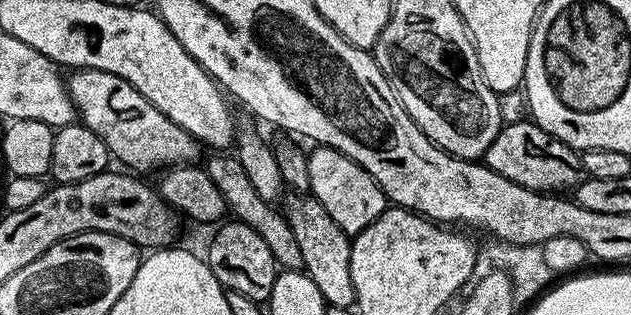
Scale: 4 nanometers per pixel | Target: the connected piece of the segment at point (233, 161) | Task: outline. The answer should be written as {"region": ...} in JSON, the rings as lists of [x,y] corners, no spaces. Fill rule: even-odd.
{"region":[[[212,154],[207,162],[204,162],[204,169],[209,178],[214,182],[216,188],[224,195],[227,207],[237,215],[235,216],[241,223],[250,226],[259,237],[270,247],[277,263],[286,270],[296,270],[302,266],[301,248],[297,246],[297,239],[294,238],[293,231],[285,222],[284,216],[271,203],[264,201],[254,190],[244,167],[237,157],[228,154]]]}

